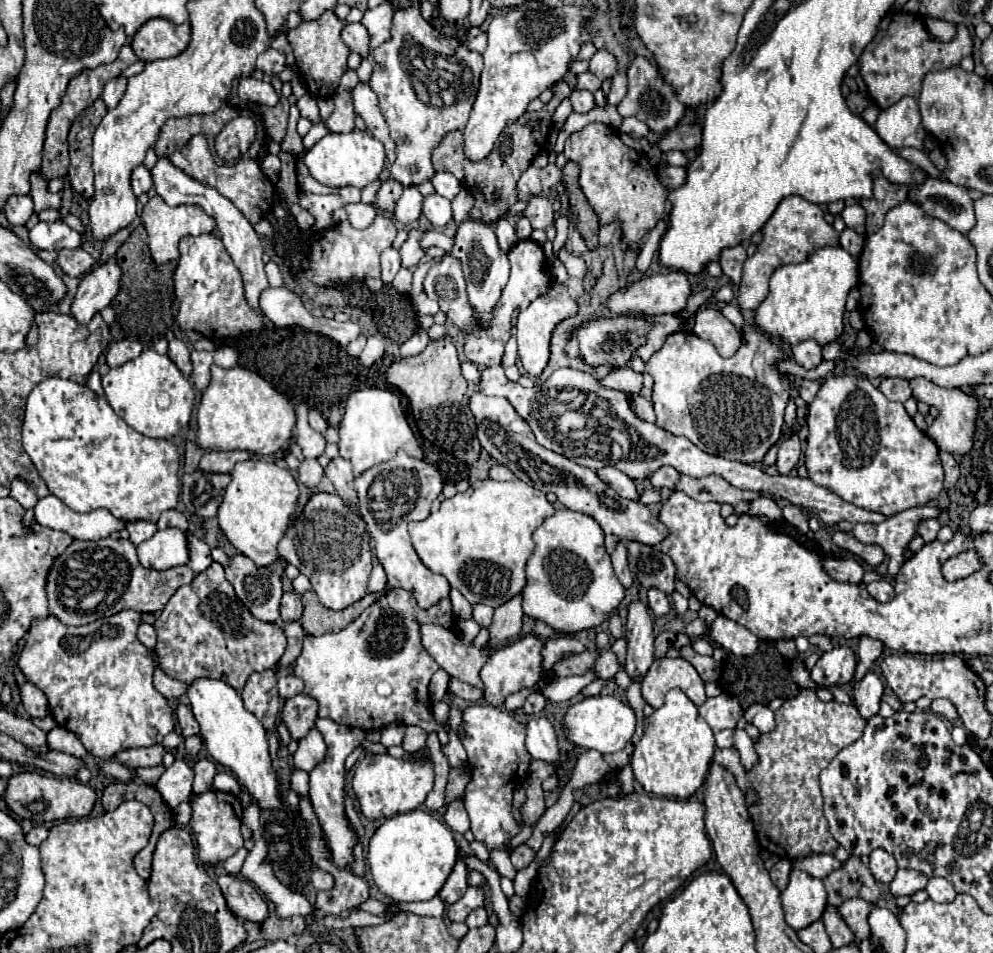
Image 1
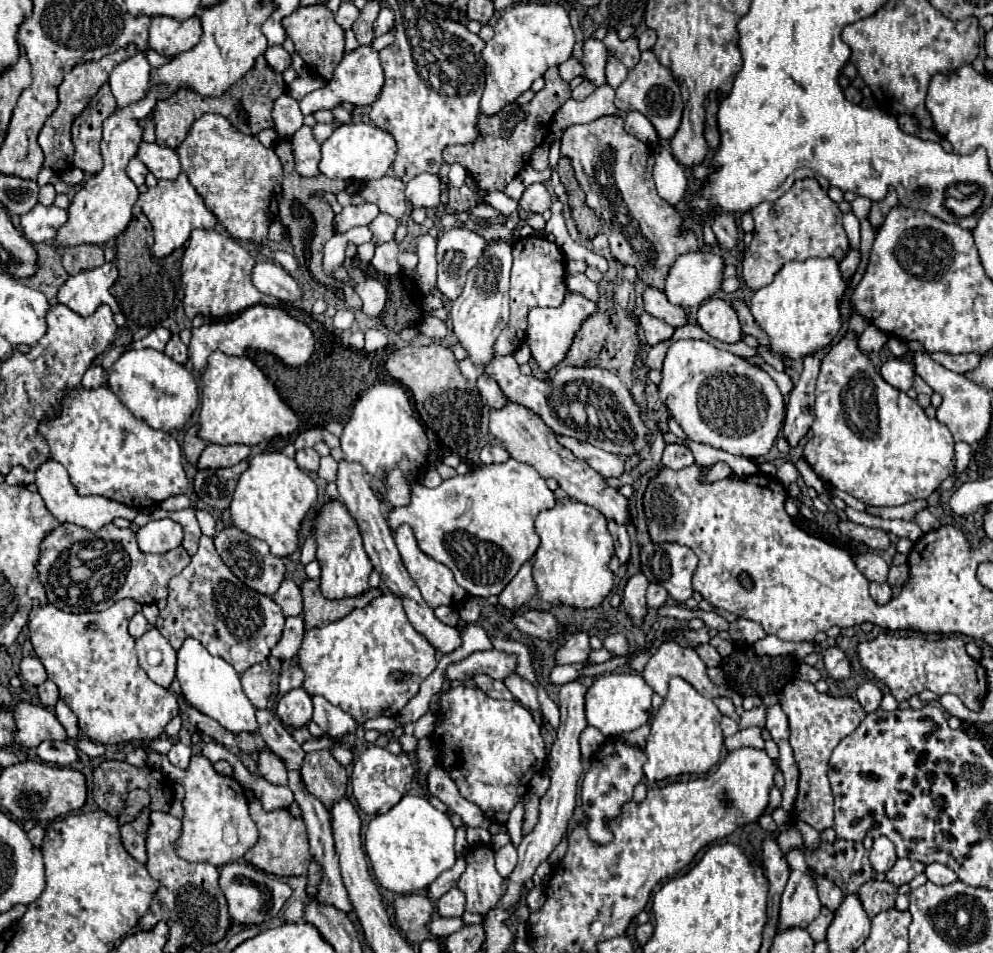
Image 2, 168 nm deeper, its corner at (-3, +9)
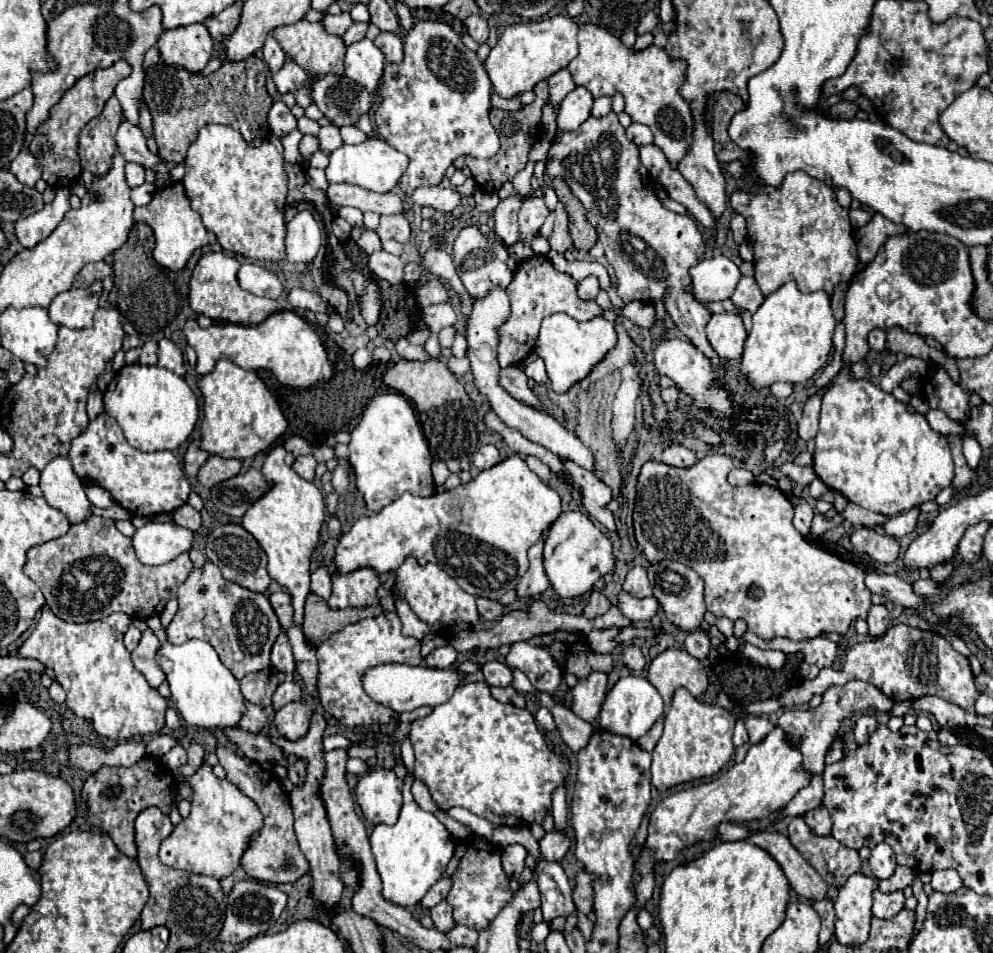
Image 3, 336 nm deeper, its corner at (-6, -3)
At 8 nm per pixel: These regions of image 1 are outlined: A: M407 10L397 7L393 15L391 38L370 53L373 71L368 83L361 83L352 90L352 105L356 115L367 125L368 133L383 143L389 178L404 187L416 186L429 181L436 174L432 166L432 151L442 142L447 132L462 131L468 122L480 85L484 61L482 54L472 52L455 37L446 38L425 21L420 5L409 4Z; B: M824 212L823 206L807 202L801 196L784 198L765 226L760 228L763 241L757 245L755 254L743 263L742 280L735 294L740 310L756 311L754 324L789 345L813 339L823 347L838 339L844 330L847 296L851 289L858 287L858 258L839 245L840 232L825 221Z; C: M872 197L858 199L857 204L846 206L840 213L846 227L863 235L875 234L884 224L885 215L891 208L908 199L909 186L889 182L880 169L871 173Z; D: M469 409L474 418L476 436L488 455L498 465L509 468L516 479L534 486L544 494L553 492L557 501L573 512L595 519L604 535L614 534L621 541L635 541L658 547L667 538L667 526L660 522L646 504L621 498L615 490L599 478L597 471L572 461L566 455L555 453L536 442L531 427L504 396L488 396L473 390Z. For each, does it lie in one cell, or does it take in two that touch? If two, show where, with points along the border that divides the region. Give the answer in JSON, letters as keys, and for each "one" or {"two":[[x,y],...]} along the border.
{"A":{"two":[[368,83],[376,95],[380,113],[395,145],[395,157],[388,168]]},"B":{"two":[[838,245],[822,245],[803,261],[780,265],[770,276],[767,294],[756,310]]},"C":{"two":[[858,202],[864,210],[866,234]]},"D":"one"}

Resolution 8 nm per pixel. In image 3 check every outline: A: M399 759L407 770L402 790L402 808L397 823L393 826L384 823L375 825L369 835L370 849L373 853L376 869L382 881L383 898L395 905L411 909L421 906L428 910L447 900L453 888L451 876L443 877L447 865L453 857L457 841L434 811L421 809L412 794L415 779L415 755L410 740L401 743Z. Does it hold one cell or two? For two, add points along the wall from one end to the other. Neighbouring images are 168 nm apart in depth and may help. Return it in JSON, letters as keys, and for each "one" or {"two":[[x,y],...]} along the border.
{"A":{"two":[[442,876],[420,899],[419,905]]}}

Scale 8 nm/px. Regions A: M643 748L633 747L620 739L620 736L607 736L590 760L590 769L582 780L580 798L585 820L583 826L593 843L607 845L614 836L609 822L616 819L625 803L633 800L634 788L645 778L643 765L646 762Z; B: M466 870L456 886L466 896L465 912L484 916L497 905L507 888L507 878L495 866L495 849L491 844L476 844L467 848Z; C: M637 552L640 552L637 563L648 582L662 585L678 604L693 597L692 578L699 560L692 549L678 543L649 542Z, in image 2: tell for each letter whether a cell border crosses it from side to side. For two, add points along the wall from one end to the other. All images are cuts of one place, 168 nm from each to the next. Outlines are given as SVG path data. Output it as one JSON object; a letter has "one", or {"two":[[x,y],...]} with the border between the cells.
{"A":"one","B":"one","C":"one"}

